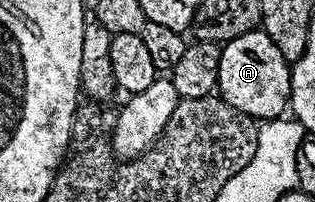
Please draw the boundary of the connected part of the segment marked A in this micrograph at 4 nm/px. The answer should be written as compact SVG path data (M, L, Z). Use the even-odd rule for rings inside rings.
M255 30L225 41L221 50L216 89L220 99L259 122L279 119L290 102L291 65L284 54L280 54L276 42L272 42L266 32Z

